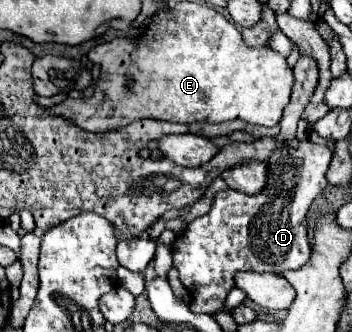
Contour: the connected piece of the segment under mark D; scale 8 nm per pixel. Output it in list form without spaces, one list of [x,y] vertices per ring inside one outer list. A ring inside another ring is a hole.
[[[302,140],[298,148],[290,152],[274,152],[268,162],[268,186],[262,194],[248,196],[234,190],[216,192],[208,214],[196,218],[184,234],[174,242],[174,268],[180,272],[180,282],[192,297],[189,308],[196,314],[218,314],[224,308],[228,292],[234,288],[236,272],[274,272],[282,274],[290,266],[296,270],[310,258],[310,242],[306,234],[306,212],[312,200],[326,188],[326,170],[332,152],[310,140]]]

